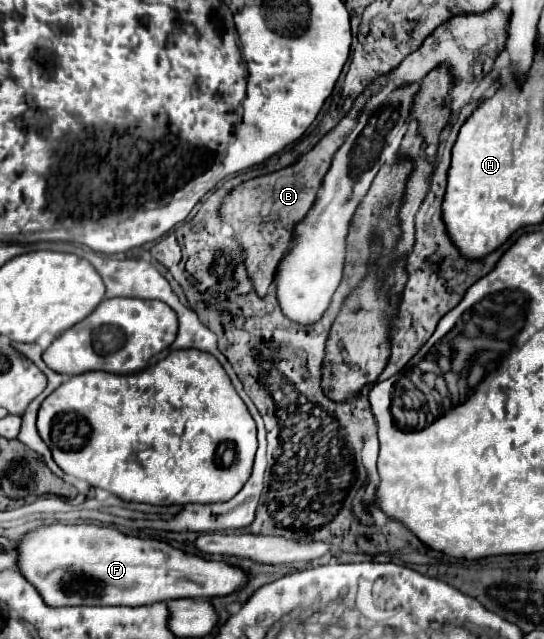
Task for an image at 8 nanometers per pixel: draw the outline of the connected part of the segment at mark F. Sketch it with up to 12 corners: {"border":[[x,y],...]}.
{"border":[[84,524],[18,542],[50,606],[216,598],[240,568]]}

